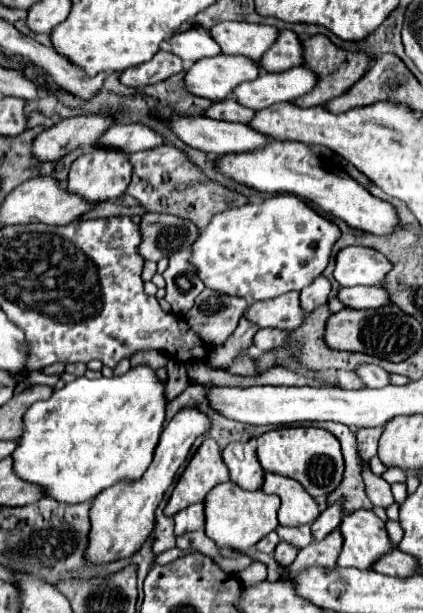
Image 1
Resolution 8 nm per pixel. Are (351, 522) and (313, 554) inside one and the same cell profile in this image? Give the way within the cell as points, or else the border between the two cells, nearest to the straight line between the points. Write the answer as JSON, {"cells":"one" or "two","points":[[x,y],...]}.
{"cells":"two","points":[[337,566],[338,555],[340,555],[340,551],[343,545],[343,537],[340,533],[339,528]]}

